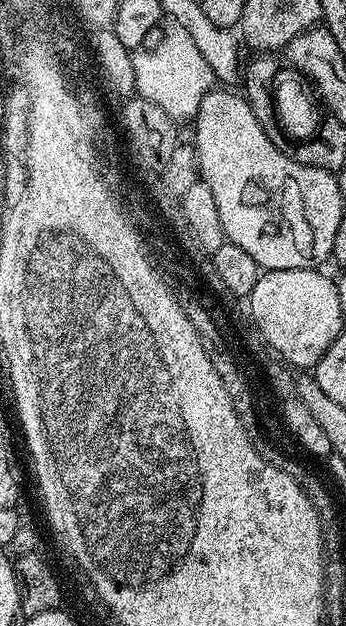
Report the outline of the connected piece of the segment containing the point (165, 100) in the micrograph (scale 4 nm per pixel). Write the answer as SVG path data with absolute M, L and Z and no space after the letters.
M172 26L170 30L156 47L148 46L134 52L135 90L138 98L153 101L153 105L174 119L176 124L183 125L186 119L187 122L194 120L201 101L216 86L217 80L209 65L205 65L205 57L201 57L197 45L193 45L189 33L177 26Z

